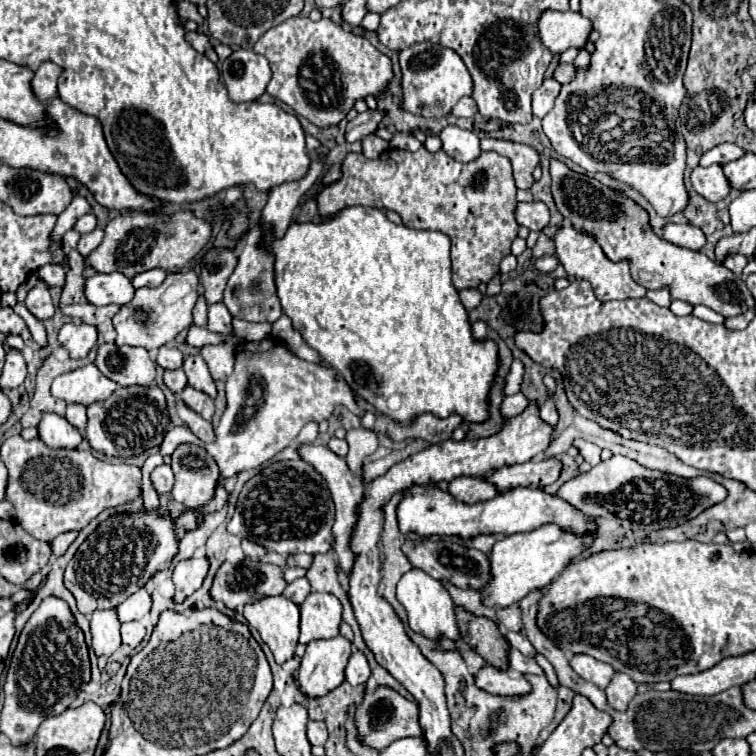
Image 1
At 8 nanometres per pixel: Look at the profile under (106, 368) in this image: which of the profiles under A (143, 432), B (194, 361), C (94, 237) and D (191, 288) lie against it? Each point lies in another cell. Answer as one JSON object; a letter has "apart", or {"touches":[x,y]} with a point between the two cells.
{"A":{"touches":[135,385]},"B":"apart","C":"apart","D":{"touches":[134,346]}}

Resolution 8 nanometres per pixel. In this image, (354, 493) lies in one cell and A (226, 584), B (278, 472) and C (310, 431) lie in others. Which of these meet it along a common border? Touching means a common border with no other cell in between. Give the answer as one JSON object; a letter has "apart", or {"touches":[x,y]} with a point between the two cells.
{"A":"apart","B":{"touches":[330,495]},"C":{"touches":[307,443]}}

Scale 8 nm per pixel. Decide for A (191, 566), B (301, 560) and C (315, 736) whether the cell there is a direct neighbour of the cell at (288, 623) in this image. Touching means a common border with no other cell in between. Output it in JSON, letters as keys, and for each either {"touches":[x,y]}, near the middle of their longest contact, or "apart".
{"A":"apart","B":"apart","C":"apart"}

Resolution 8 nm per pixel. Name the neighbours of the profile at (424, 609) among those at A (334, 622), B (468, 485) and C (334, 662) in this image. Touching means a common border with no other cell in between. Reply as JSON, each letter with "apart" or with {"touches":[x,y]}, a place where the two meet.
{"A":"apart","B":"apart","C":"apart"}

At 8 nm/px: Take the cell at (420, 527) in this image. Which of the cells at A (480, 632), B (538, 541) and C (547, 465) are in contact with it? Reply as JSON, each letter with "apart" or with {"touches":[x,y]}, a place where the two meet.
{"A":"apart","B":{"touches":[555,524]},"C":{"touches":[521,486]}}

